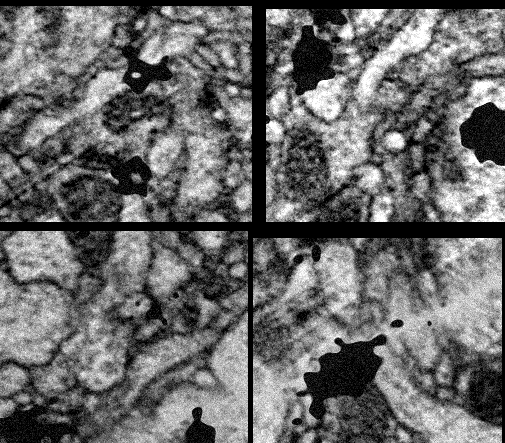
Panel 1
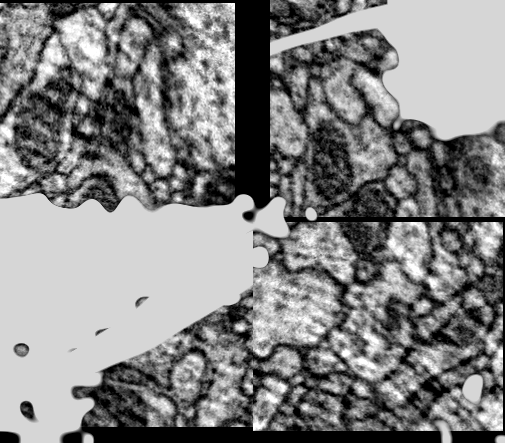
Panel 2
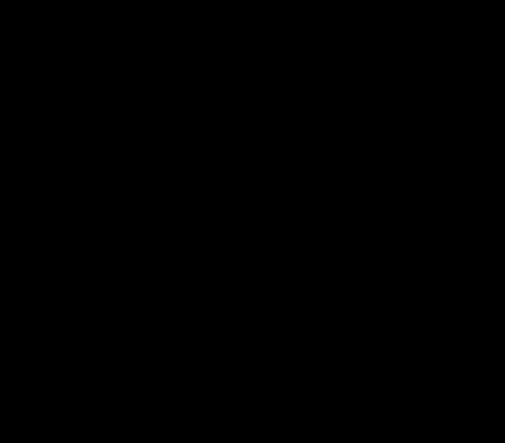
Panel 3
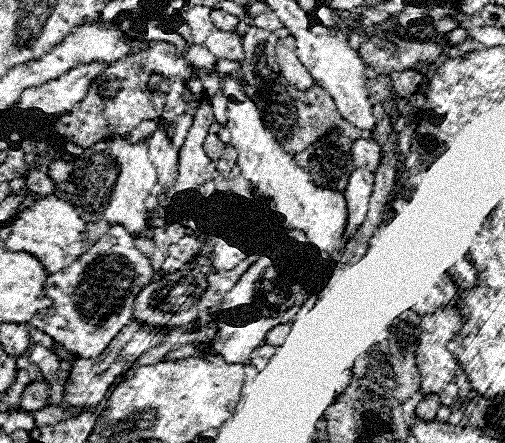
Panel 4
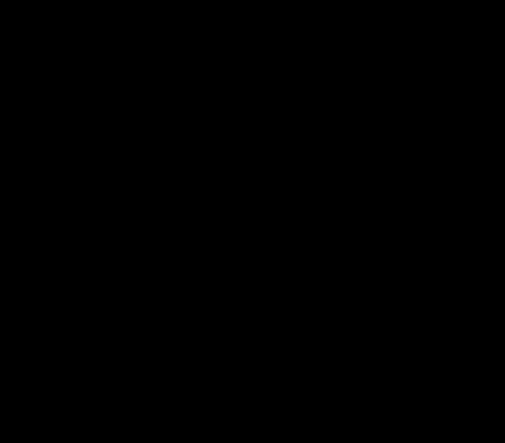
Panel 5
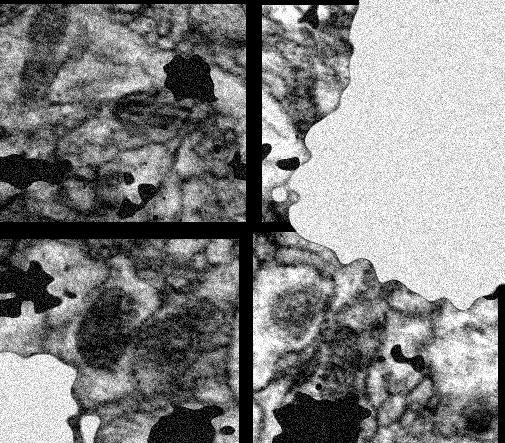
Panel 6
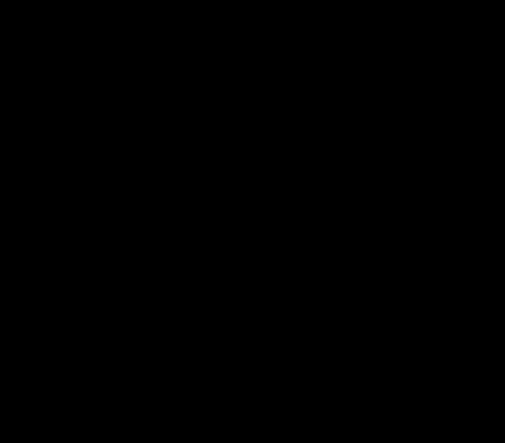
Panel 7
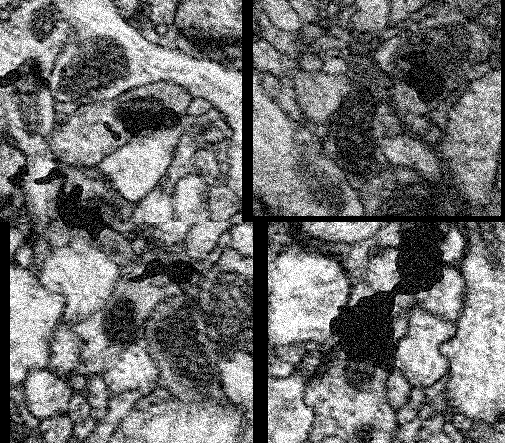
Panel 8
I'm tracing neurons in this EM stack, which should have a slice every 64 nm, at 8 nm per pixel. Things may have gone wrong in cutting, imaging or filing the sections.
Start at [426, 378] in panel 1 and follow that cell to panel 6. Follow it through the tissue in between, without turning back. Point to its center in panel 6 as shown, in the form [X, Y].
[391, 413]

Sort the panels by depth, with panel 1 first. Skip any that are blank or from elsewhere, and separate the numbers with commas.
1, 2, 4, 6, 8

